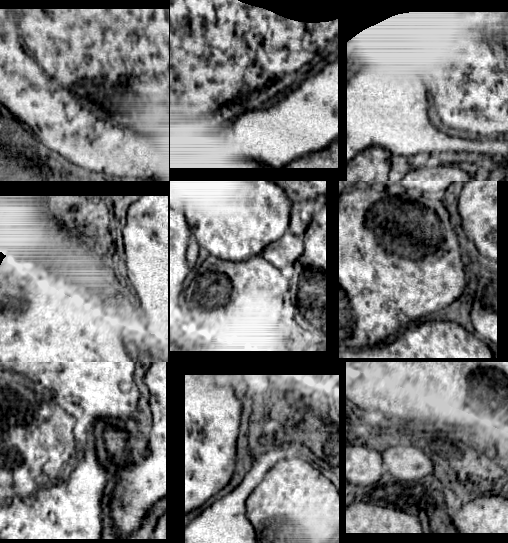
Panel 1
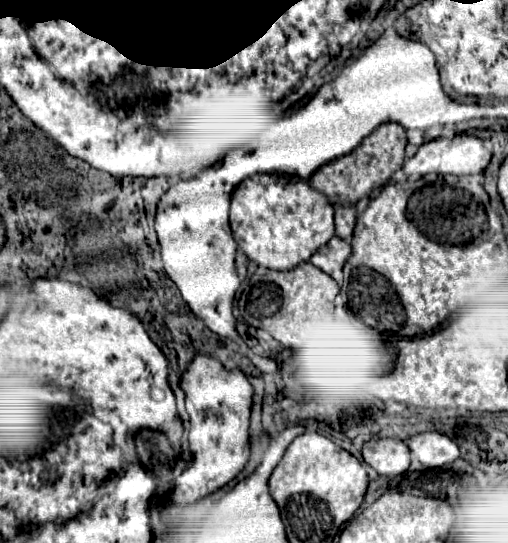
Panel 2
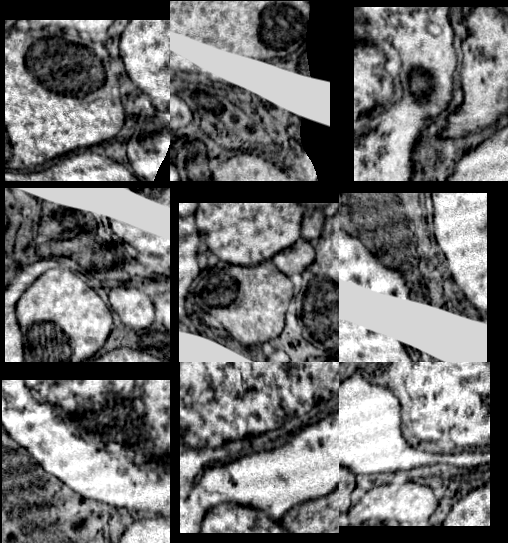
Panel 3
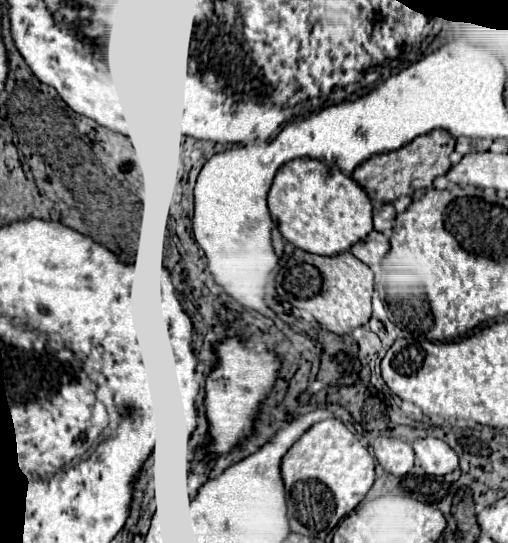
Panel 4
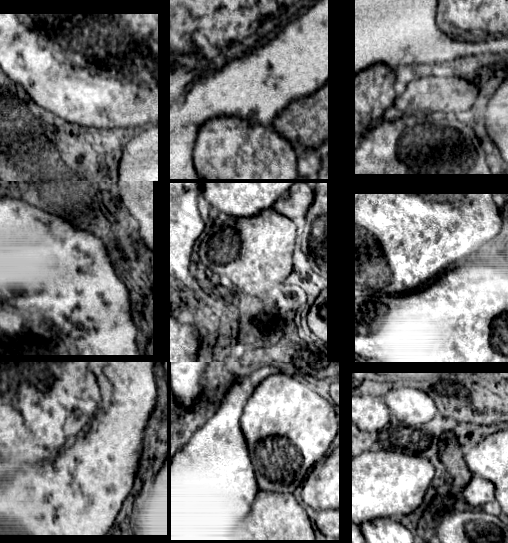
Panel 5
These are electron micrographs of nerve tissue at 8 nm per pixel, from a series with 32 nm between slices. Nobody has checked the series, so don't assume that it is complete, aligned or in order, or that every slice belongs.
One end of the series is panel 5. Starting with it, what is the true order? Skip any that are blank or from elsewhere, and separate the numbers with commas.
5, 4, 3, 2, 1

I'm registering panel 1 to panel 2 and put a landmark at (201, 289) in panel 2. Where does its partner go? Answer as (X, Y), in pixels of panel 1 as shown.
(162, 299)

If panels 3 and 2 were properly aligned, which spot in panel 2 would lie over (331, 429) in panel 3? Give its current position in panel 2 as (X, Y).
(344, 84)

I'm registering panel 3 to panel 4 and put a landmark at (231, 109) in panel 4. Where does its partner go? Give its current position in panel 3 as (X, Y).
(140, 476)

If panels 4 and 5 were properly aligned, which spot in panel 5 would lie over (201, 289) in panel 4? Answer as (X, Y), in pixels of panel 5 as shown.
(134, 256)

